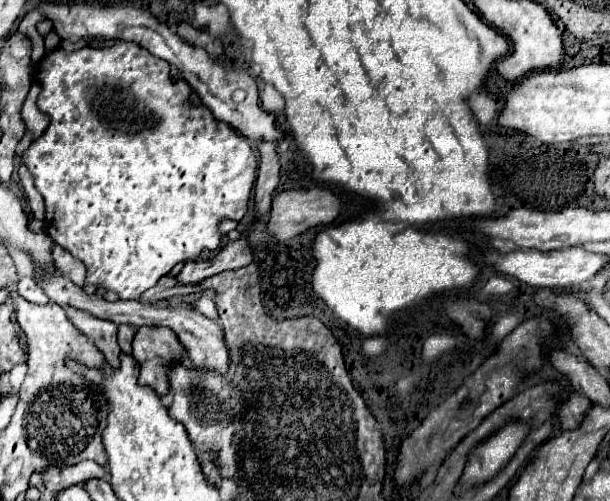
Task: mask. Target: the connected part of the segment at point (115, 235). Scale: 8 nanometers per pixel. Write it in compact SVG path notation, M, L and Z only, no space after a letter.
M118 42L112 48L104 48L104 50L84 46L82 50L66 52L66 50L58 48L58 52L42 58L40 74L36 78L42 86L36 106L42 114L50 116L50 124L48 124L48 130L44 130L44 134L40 138L36 138L26 148L26 152L22 154L22 160L24 160L26 168L30 170L30 174L34 176L36 190L44 196L44 204L46 204L44 230L46 230L46 234L48 236L52 234L52 240L56 244L60 244L62 248L68 248L68 252L74 258L78 258L86 264L86 268L88 268L86 284L104 286L106 290L116 292L122 300L138 300L144 290L152 288L178 262L194 260L202 252L202 248L214 250L220 244L218 222L222 218L230 218L230 220L244 218L244 214L248 210L250 190L256 180L256 168L258 168L256 156L250 148L250 142L240 132L236 132L230 124L216 120L206 106L198 106L198 108L190 106L188 104L188 94L190 94L188 84L184 80L172 82L170 68L164 60L154 58L146 48L138 46L136 42Z

